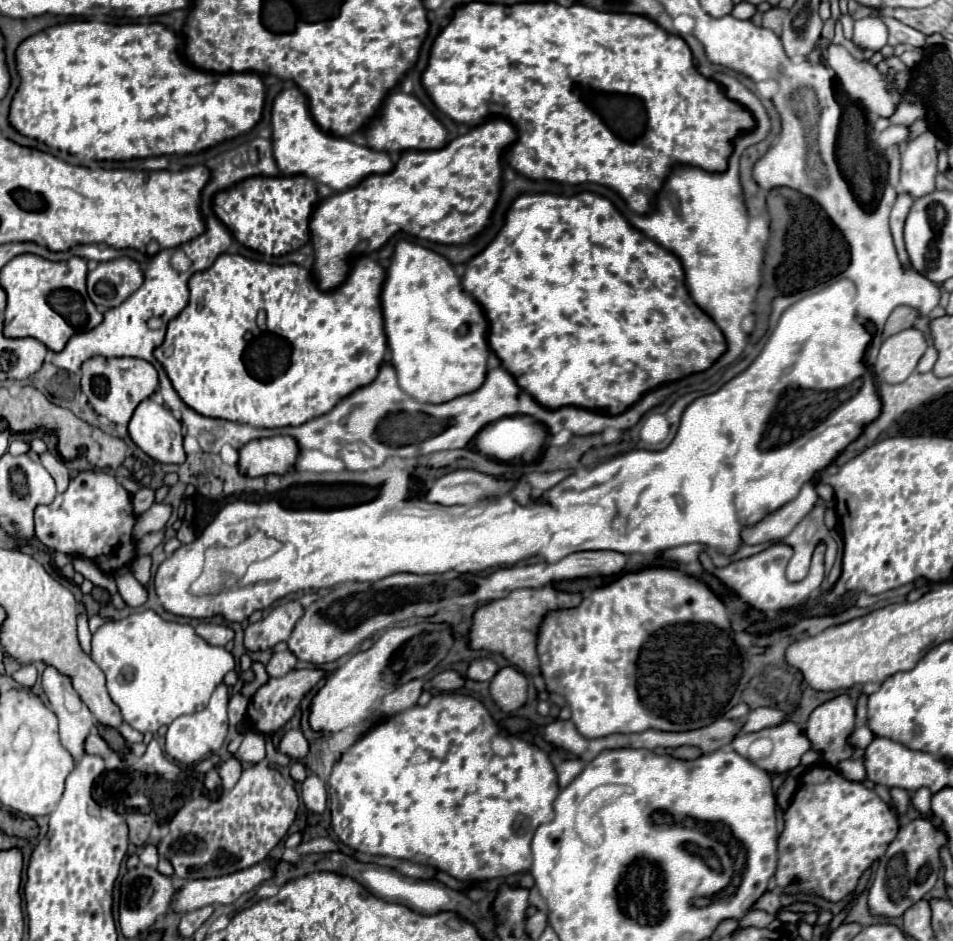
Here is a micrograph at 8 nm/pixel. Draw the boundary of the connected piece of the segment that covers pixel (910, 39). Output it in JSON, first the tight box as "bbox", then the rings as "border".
{"bbox":[886,17,926,47],"border":[[[886,17],[886,27],[890,31],[890,37],[888,37],[888,45],[898,45],[898,43],[908,43],[912,47],[924,47],[926,43],[926,35],[908,27],[908,25],[902,25],[900,21],[894,21],[892,17]]]}

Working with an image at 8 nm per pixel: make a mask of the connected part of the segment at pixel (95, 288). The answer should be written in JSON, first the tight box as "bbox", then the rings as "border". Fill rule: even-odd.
{"bbox":[88,257,144,313],"border":[[[120,257],[114,261],[98,263],[94,271],[88,273],[88,297],[104,313],[106,309],[118,307],[130,293],[134,293],[144,281],[142,267],[130,259]]]}

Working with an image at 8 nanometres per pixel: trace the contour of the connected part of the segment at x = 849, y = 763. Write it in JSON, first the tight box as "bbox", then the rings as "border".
{"bbox":[836,759,866,783],"border":[[[846,759],[846,761],[838,763],[836,769],[838,769],[846,779],[850,779],[850,781],[858,781],[858,783],[866,781],[866,769],[864,769],[864,761],[862,761],[862,759],[856,759],[856,761],[854,761],[854,759]]]}

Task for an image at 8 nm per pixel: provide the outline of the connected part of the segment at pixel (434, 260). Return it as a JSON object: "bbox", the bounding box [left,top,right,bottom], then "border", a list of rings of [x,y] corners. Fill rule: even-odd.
{"bbox":[380,241,488,403],"border":[[[398,241],[390,259],[390,267],[386,269],[380,301],[384,315],[384,331],[388,339],[388,351],[381,366],[390,363],[394,367],[399,387],[402,387],[404,393],[422,403],[442,403],[460,397],[462,393],[472,393],[474,389],[478,389],[478,385],[482,385],[482,381],[486,379],[488,359],[488,323],[480,305],[462,289],[462,283],[446,257],[416,243]],[[462,325],[470,327],[466,335],[460,335],[458,331]]]}

